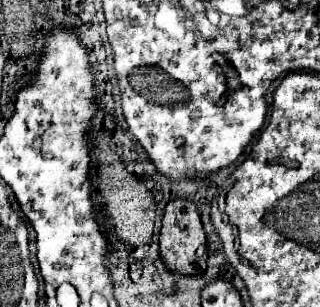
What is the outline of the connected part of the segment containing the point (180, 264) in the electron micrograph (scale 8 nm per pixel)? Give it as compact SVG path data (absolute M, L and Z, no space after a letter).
M172 196L170 202L166 204L164 218L162 218L162 230L160 230L160 254L164 262L168 262L168 268L172 272L178 272L184 276L200 274L206 268L208 246L206 246L202 220L196 210L196 204L186 196Z

